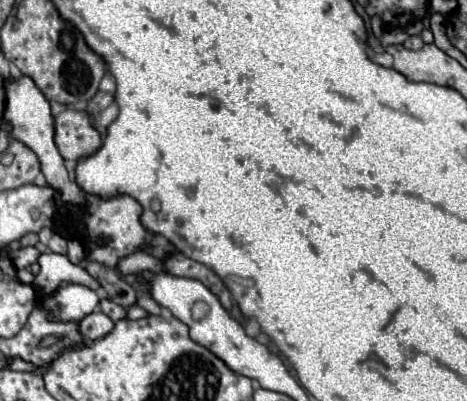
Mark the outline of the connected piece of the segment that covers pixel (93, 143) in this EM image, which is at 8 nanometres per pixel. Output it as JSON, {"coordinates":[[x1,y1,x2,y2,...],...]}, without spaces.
{"coordinates":[[64,111,54,117,54,143,64,159,78,161,80,157,92,155,100,147,100,133,92,127,90,117,84,111]]}

